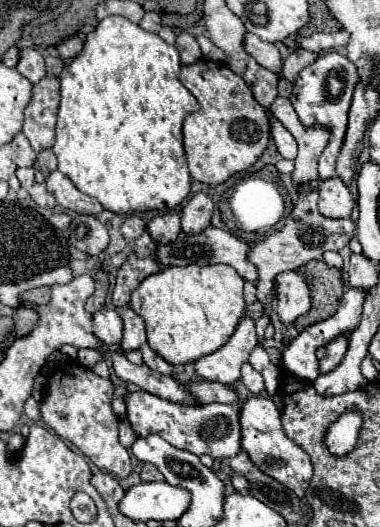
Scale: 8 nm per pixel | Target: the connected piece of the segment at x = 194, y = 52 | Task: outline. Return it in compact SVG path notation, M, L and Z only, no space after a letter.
M181 32L181 34L177 36L175 48L179 50L181 64L195 64L197 60L201 60L201 48L199 48L195 36L191 36L191 34L187 34L187 32Z

